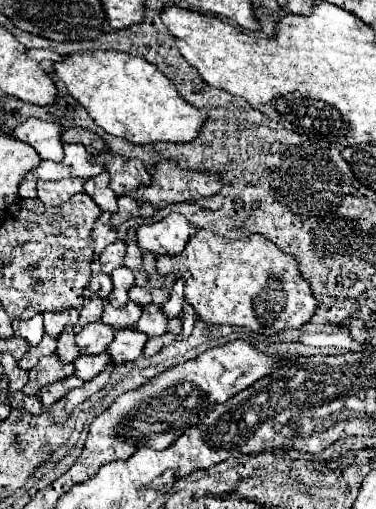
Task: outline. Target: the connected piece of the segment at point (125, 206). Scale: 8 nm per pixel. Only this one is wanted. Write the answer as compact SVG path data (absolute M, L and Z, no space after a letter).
M122 196L122 198L118 198L118 212L112 214L110 226L116 230L122 222L126 222L130 218L148 218L148 216L154 216L154 208L150 204L140 206L138 202L134 202L134 198Z

